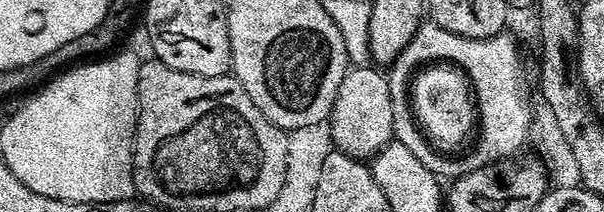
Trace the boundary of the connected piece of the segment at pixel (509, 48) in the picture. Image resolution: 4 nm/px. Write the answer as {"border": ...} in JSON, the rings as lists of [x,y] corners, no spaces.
{"border":[[[431,20],[422,21],[413,38],[416,42],[435,44],[435,46],[429,46],[431,48],[429,52],[433,54],[463,56],[461,68],[467,77],[475,80],[476,86],[480,89],[479,108],[483,112],[483,118],[477,150],[474,156],[468,157],[465,162],[444,162],[439,166],[440,177],[452,180],[471,170],[512,159],[520,151],[517,149],[524,142],[526,144],[530,141],[529,126],[532,124],[535,109],[534,103],[529,103],[529,98],[521,87],[521,66],[517,63],[516,40],[509,35],[509,32],[502,32],[490,38],[459,36],[455,32],[447,32],[447,28],[439,28]]]}

